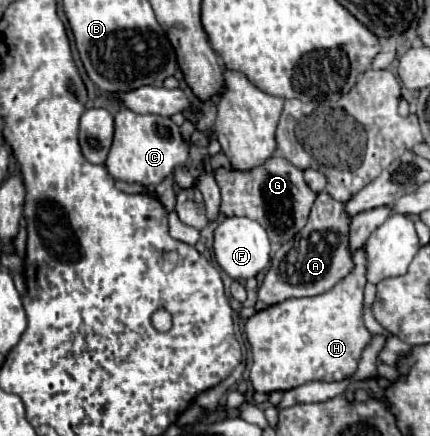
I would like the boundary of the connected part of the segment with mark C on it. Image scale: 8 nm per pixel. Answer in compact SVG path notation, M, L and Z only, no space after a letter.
M128 108L118 110L114 116L114 144L106 160L106 168L116 180L156 186L186 160L188 146L182 142L180 130L172 120L164 120L162 116L136 114Z

